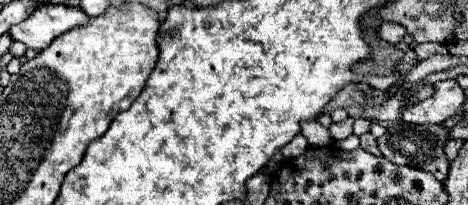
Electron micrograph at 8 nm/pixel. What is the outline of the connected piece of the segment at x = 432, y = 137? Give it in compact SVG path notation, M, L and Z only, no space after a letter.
M405 124L401 128L389 130L385 136L381 136L377 140L381 154L387 160L391 160L395 164L407 164L407 166L413 166L413 168L427 170L427 172L435 174L435 178L441 180L441 182L447 178L447 172L449 172L449 162L447 162L447 156L443 152L445 142L447 142L447 130L439 124L425 124L425 126Z

